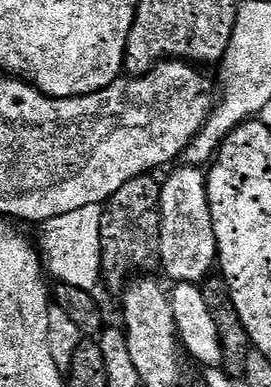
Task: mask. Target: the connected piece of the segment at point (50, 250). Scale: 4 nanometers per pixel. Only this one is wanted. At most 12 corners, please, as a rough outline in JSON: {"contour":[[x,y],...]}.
{"contour":[[99,204],[43,221],[39,251],[59,283],[101,283]]}

